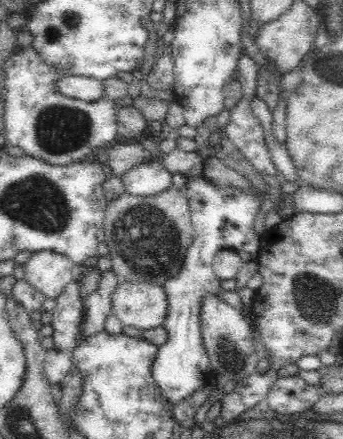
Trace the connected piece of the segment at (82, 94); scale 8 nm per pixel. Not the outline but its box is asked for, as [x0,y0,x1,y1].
[55,75,105,102]

